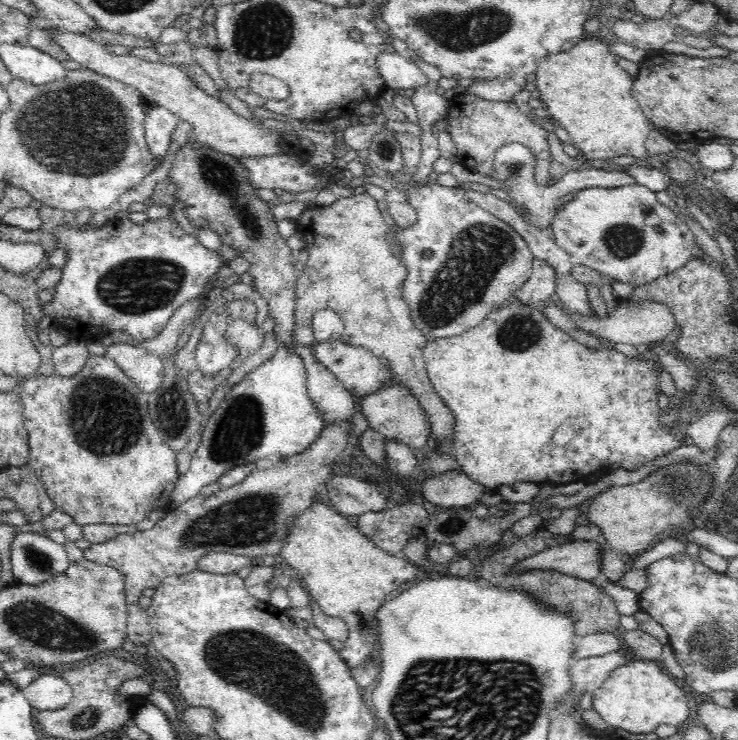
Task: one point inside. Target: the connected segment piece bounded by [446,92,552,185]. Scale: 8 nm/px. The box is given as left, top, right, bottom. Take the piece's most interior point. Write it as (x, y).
(478, 127)

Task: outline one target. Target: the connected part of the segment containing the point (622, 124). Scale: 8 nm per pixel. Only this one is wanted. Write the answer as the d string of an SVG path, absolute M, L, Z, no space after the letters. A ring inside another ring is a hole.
M597 36L578 40L569 52L560 52L541 59L535 75L536 89L547 106L546 116L549 119L552 117L554 123L567 130L569 142L583 152L583 160L601 164L614 156L630 155L638 158L639 163L644 163L644 144L650 128L632 93L635 77L616 63L616 57L609 51L605 41Z

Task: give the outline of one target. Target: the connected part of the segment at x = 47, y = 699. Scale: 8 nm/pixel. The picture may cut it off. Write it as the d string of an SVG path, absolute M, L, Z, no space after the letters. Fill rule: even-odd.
M46 673L33 680L21 691L30 704L41 712L64 708L73 698L72 687L64 676L58 677Z

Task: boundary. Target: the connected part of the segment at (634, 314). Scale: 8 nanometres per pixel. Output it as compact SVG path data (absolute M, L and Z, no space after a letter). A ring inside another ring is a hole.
M641 301L640 303L622 302L616 306L616 310L611 315L604 318L593 318L585 316L580 312L569 311L570 319L578 329L593 335L594 337L603 338L612 345L614 344L651 344L658 341L665 341L666 336L675 329L675 319L670 310L659 303L651 301Z

